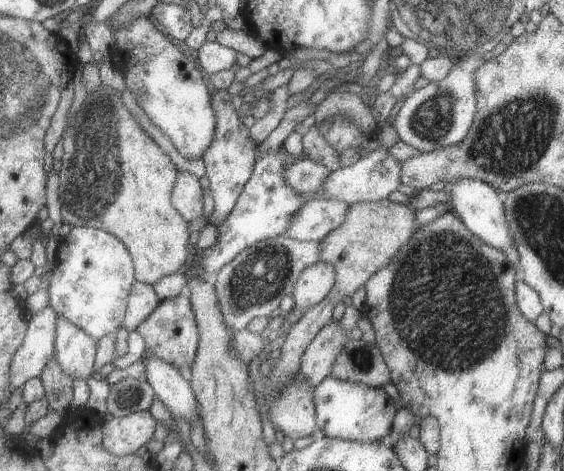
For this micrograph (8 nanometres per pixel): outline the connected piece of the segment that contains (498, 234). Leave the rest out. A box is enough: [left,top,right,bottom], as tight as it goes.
[446,179,524,279]

